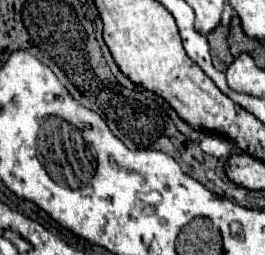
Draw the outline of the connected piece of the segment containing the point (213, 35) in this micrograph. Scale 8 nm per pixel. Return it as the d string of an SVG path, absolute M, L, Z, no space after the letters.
M217 26L213 32L207 34L207 40L209 40L209 46L211 46L213 66L219 72L225 72L229 68L229 64L233 62L233 56L229 52L229 44L227 44L227 28Z

